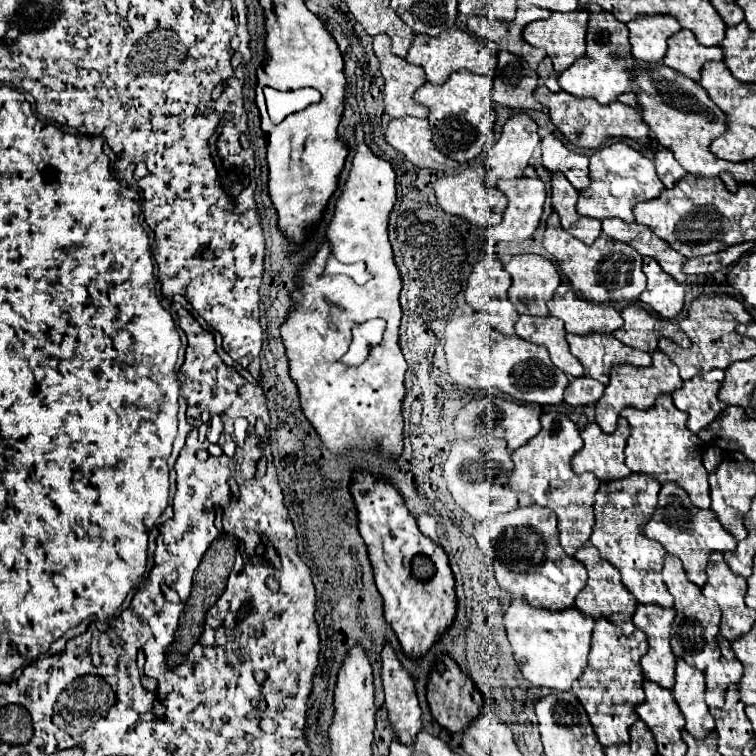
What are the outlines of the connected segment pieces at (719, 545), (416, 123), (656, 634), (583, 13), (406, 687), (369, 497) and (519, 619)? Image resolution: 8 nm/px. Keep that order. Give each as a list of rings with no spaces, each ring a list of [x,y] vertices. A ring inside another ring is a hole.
[[[681,498],[677,502],[657,506],[653,518],[645,526],[645,536],[649,536],[651,540],[657,540],[667,550],[667,554],[677,556],[683,562],[689,580],[693,580],[697,586],[703,586],[707,582],[705,568],[711,552],[715,550],[727,552],[727,550],[733,550],[737,544],[735,536],[723,528],[723,524],[717,520],[717,514],[713,510],[701,510],[701,508],[695,508],[693,504],[685,506]]]
[[[393,118],[387,126],[385,140],[399,152],[403,152],[417,168],[435,168],[435,170],[451,170],[459,168],[459,162],[449,160],[441,154],[433,140],[427,118]]]
[[[639,604],[633,616],[633,624],[643,630],[649,640],[649,650],[641,658],[643,676],[663,688],[673,688],[675,680],[675,656],[669,648],[673,620],[673,608],[657,608],[655,604]]]
[[[589,10],[551,12],[547,20],[531,22],[523,28],[523,38],[537,48],[543,48],[553,60],[555,72],[563,72],[577,58],[585,56],[585,32]]]
[[[391,646],[381,652],[381,680],[385,688],[385,706],[395,738],[401,744],[411,744],[421,730],[421,708],[415,694],[415,684],[409,672],[399,664]]]
[[[359,474],[357,482],[351,488],[351,494],[355,498],[359,514],[359,534],[367,544],[375,582],[383,596],[385,620],[395,630],[405,656],[419,660],[449,630],[457,616],[457,594],[449,558],[441,546],[419,532],[415,518],[409,514],[403,498],[391,484],[377,482],[377,478],[371,474]],[[413,554],[427,554],[435,562],[437,572],[431,580],[419,582],[413,578]]]
[[[513,598],[503,620],[507,638],[515,654],[515,662],[523,678],[529,680],[533,686],[571,690],[573,680],[577,680],[579,674],[585,670],[595,620],[589,616],[581,616],[575,606],[561,612],[549,612],[549,608],[533,608],[521,598]]]

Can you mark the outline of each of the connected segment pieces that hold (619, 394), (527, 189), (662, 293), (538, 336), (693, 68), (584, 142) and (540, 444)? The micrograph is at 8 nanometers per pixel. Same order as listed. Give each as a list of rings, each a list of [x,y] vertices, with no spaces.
[[[655,350],[651,356],[653,356],[653,364],[649,368],[637,368],[637,366],[627,366],[627,364],[621,364],[621,366],[613,368],[611,382],[605,388],[601,400],[597,402],[597,418],[595,418],[595,422],[601,426],[603,432],[609,434],[609,432],[615,430],[617,418],[619,418],[619,414],[621,414],[623,408],[633,406],[633,408],[639,408],[639,410],[647,410],[647,408],[653,406],[655,398],[661,392],[671,394],[673,390],[681,388],[683,380],[679,376],[677,368],[671,364],[671,360],[661,350]]]
[[[513,178],[499,180],[497,188],[509,198],[509,204],[499,226],[489,228],[493,240],[523,242],[539,226],[545,204],[545,184],[539,178]]]
[[[643,258],[643,272],[647,276],[647,288],[641,294],[641,300],[657,310],[663,318],[675,318],[683,310],[683,286],[677,284],[657,260]]]
[[[523,314],[519,316],[517,324],[515,324],[515,332],[539,346],[545,346],[553,364],[557,368],[561,368],[565,374],[571,374],[575,378],[585,376],[585,368],[583,364],[569,352],[569,346],[565,342],[565,328],[561,324],[561,320],[557,320],[555,316],[529,316]]]
[[[679,30],[669,38],[669,48],[663,58],[665,66],[673,68],[683,76],[689,76],[695,82],[699,82],[699,72],[709,60],[723,60],[721,48],[699,44],[689,30]]]
[[[539,86],[533,96],[549,108],[551,122],[579,148],[597,148],[607,138],[615,136],[627,136],[635,140],[647,140],[649,138],[649,126],[643,122],[641,114],[635,108],[629,108],[627,104],[613,102],[613,104],[597,104],[593,98],[573,98],[569,92],[549,92],[545,86]]]
[[[543,412],[541,426],[541,432],[533,440],[529,440],[529,444],[523,444],[521,448],[511,452],[515,466],[509,484],[515,492],[529,494],[535,504],[551,508],[557,514],[561,546],[569,556],[573,556],[591,536],[595,524],[593,504],[599,480],[593,476],[593,472],[575,474],[571,470],[571,456],[583,446],[583,440],[579,428],[571,422],[567,414]]]

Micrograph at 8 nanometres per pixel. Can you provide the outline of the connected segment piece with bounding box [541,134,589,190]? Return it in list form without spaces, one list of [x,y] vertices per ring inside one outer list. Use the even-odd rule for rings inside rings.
[[[549,134],[541,140],[543,166],[551,172],[563,172],[565,178],[583,190],[589,186],[589,158],[585,154],[569,150],[557,136]]]

